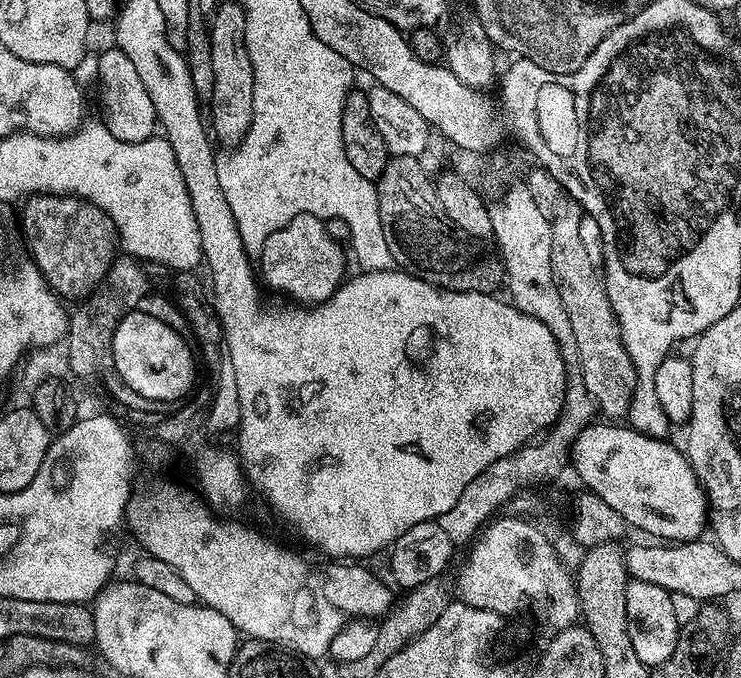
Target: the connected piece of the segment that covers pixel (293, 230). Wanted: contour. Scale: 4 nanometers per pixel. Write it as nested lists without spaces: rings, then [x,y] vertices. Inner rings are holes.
[[[298,214],[286,226],[274,230],[262,246],[258,257],[258,272],[276,292],[289,296],[289,301],[300,306],[315,306],[336,293],[344,273],[344,252],[328,233],[329,225],[319,216]],[[264,275],[264,276],[263,276]]]

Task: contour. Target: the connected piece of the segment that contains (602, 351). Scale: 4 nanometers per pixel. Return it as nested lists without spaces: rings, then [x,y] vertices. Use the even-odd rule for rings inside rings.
[[[542,186],[533,193],[533,200],[542,216],[551,222],[551,277],[558,290],[562,306],[570,321],[571,341],[576,346],[580,362],[580,379],[591,394],[597,411],[603,416],[623,419],[629,410],[630,398],[636,385],[636,371],[626,348],[621,342],[620,324],[602,282],[596,281],[588,254],[576,236],[578,228],[577,208],[580,204],[567,193],[558,193],[550,187]]]

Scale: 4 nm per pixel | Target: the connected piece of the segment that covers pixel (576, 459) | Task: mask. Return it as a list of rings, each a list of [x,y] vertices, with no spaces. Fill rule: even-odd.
[[[593,422],[581,432],[575,433],[570,453],[570,468],[576,471],[578,479],[584,483],[583,487],[602,498],[606,506],[614,506],[618,514],[633,529],[641,528],[649,532],[649,537],[659,538],[664,542],[683,542],[698,540],[705,535],[706,525],[710,520],[708,502],[701,488],[696,471],[688,463],[688,457],[680,452],[664,438],[647,436],[636,432],[633,428],[607,428],[604,424]]]

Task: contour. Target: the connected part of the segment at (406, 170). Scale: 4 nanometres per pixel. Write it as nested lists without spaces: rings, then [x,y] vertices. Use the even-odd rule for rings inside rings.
[[[393,156],[389,159],[386,170],[380,175],[380,179],[375,181],[376,193],[378,194],[378,210],[382,218],[382,230],[386,238],[386,246],[390,246],[390,254],[392,255],[393,265],[397,269],[409,272],[411,276],[417,276],[420,280],[425,280],[431,284],[435,284],[437,288],[445,288],[447,292],[486,292],[489,294],[497,291],[496,287],[503,285],[506,280],[506,273],[504,271],[504,262],[499,255],[491,247],[487,248],[487,243],[481,242],[475,236],[467,236],[462,229],[454,226],[454,222],[450,222],[450,218],[446,214],[446,210],[442,210],[442,202],[438,202],[438,194],[436,193],[435,179],[430,175],[426,169],[420,165],[421,161],[414,156]]]

